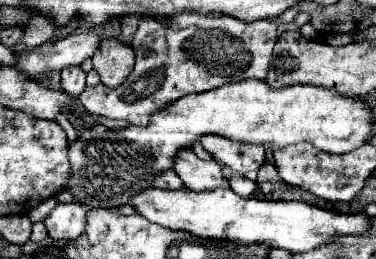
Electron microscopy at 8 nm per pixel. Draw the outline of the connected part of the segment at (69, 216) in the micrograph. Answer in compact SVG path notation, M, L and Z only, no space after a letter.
M59 203L43 223L53 241L79 239L87 225L87 209L81 203Z

